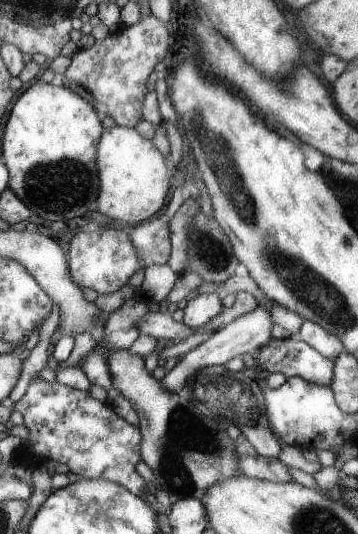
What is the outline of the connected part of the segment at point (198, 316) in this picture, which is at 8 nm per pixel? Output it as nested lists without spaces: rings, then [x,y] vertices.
[[[214,293],[192,294],[184,307],[183,322],[190,329],[200,329],[210,319],[214,319],[218,313],[222,313],[220,297]]]

